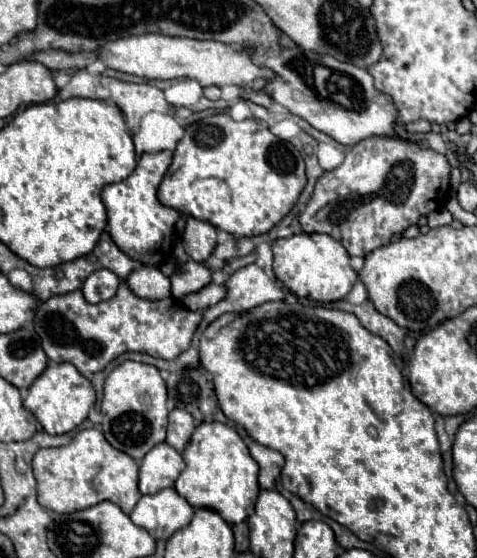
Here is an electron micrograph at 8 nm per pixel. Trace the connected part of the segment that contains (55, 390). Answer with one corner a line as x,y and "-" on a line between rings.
51,363
27,389
27,397
23,399
23,405
37,417
37,421
43,425
43,429
49,435
61,435
69,433
75,427
79,427
95,403
95,389
87,377
83,377
73,365
69,363

